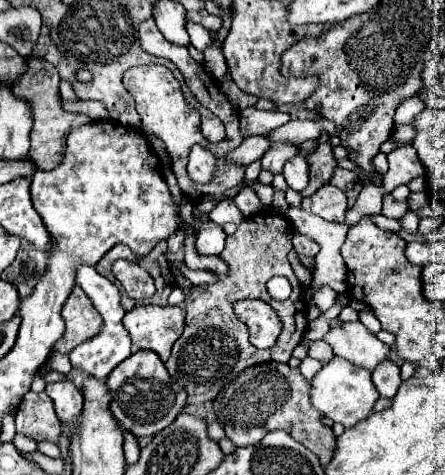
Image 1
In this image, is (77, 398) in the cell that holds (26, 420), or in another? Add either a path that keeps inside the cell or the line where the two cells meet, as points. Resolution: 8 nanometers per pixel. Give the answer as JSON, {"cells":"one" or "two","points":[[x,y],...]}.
{"cells":"two","points":[[44,392],[47,393],[47,395],[52,399],[52,402],[54,403],[55,413],[57,414],[57,417],[60,419],[60,422]]}

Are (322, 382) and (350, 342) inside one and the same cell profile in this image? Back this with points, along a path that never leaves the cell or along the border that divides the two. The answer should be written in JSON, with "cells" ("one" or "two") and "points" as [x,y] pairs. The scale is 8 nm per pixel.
{"cells":"two","points":[[335,356],[342,357],[343,359],[346,359],[347,361],[350,361],[351,363],[354,363],[355,365],[368,369],[370,372],[372,372]]}

